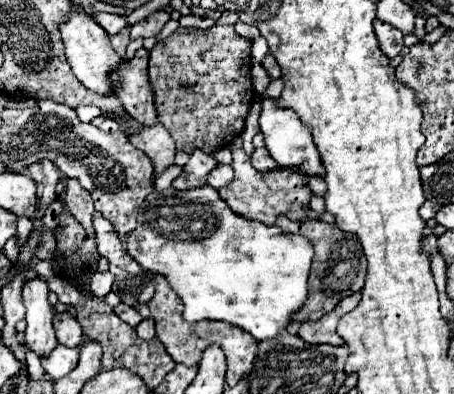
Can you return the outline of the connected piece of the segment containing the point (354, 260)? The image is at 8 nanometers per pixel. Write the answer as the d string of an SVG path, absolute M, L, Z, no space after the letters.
M285 216L277 218L277 226L283 232L297 232L297 234L307 236L315 246L315 258L313 258L311 276L309 276L309 300L297 314L293 314L295 322L319 320L323 314L333 310L341 302L341 298L363 288L367 260L365 260L365 254L363 254L357 234L347 234L347 232L339 230L335 224L327 224L323 220L293 222Z

